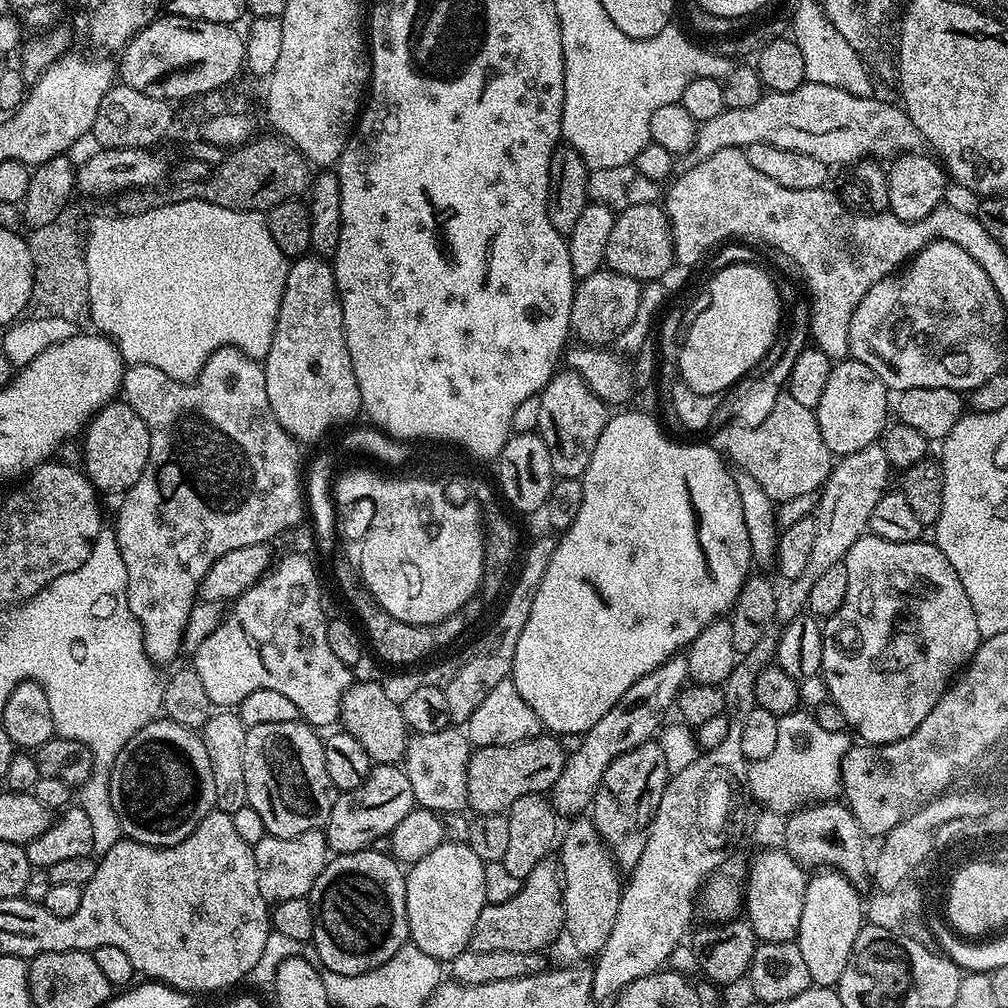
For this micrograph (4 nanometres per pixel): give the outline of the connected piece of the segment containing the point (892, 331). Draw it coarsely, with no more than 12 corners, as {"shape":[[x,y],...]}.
{"shape":[[939,240],[866,290],[851,359],[893,393],[1006,366],[986,270]]}

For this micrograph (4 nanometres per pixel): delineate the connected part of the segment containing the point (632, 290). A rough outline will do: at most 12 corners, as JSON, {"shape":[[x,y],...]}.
{"shape":[[603,268],[577,283],[571,333],[615,343],[637,317],[643,287]]}

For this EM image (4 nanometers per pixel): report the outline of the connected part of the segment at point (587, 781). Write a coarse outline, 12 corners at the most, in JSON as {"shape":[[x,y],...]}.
{"shape":[[672,656],[638,678],[567,753],[550,793],[587,813],[610,762],[661,731],[688,683]]}

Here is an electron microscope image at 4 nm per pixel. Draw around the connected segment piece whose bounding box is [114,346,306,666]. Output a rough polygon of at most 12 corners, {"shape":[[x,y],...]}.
{"shape":[[259,360],[128,364],[150,430],[116,512],[153,664],[202,578],[306,516]]}

